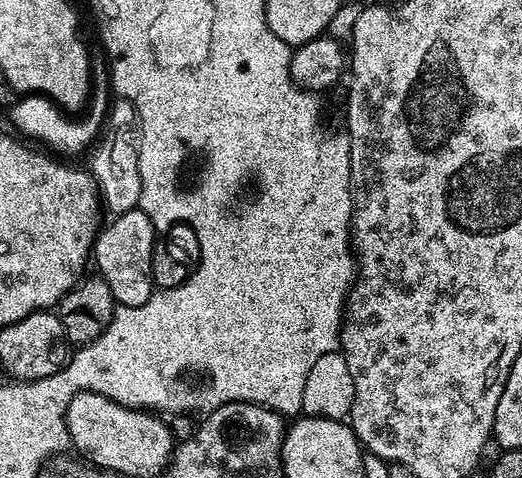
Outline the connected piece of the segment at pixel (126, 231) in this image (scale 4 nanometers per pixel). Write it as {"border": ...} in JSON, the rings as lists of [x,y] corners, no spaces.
{"border":[[[141,207],[127,212],[117,213],[111,224],[103,223],[94,239],[92,264],[97,275],[108,282],[108,290],[112,290],[115,305],[123,308],[139,308],[144,306],[154,295],[154,279],[152,278],[152,254],[156,243],[156,225],[144,214]]]}

